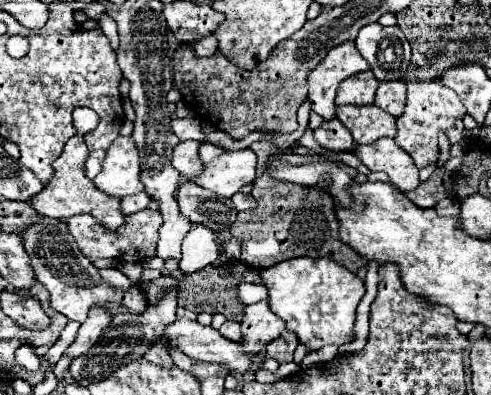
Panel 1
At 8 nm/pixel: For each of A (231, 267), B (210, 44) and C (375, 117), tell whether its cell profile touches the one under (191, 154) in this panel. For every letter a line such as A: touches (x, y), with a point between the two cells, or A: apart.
A: apart
B: apart
C: apart

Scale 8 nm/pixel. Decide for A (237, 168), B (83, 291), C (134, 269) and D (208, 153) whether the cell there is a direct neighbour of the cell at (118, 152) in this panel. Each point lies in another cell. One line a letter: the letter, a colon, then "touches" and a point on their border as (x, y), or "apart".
A: apart
B: apart
C: apart
D: apart

